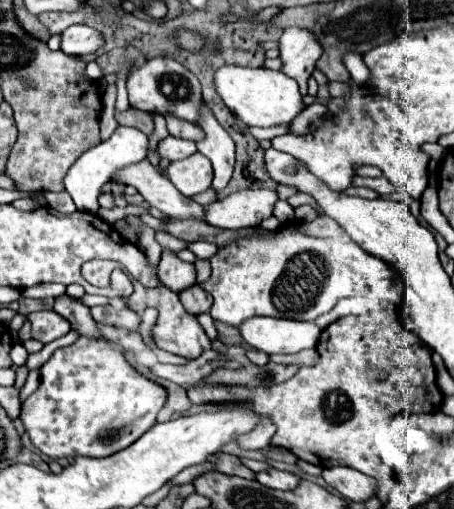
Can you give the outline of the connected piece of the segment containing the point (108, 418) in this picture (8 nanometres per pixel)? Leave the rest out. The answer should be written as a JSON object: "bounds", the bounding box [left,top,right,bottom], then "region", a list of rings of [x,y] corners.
{"bounds":[21,338,167,458],"region":[[[77,338],[67,348],[59,348],[41,366],[39,388],[23,402],[21,422],[31,438],[31,442],[49,458],[69,458],[69,456],[111,456],[127,446],[131,446],[139,436],[143,436],[163,408],[167,392],[135,372],[119,350],[113,350],[105,338],[91,342],[91,338]]]}

